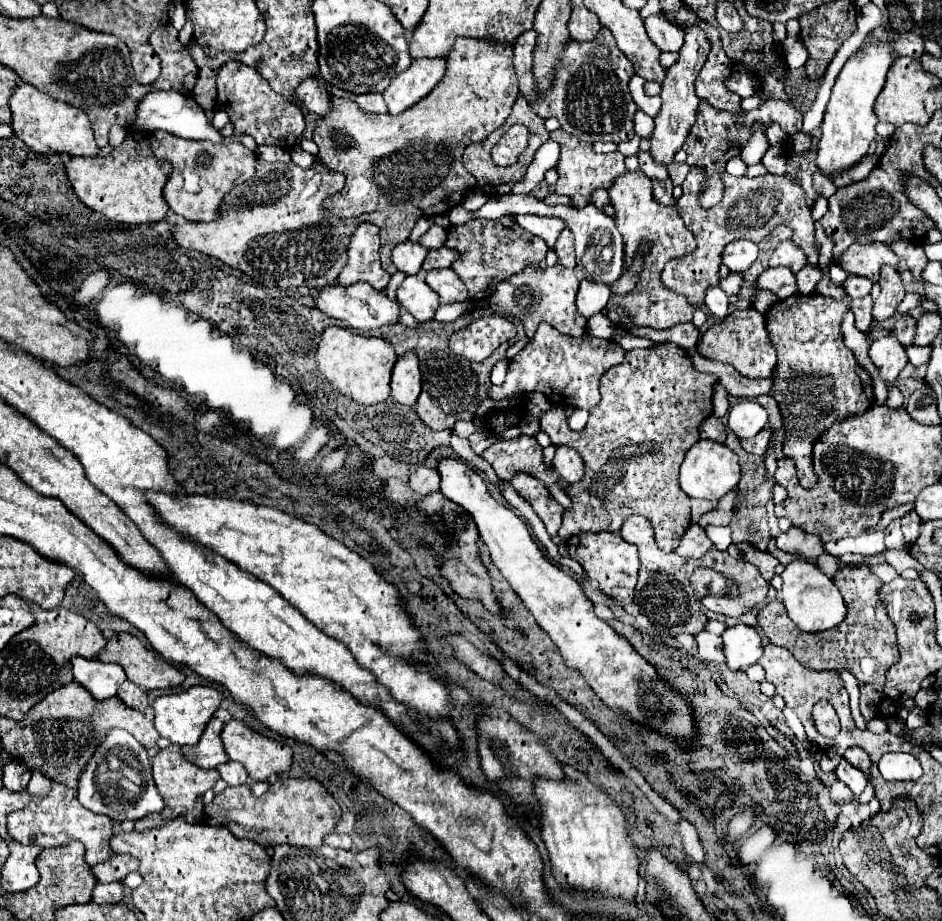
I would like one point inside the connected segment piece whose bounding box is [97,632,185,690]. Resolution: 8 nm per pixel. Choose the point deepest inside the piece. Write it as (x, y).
(143, 667)

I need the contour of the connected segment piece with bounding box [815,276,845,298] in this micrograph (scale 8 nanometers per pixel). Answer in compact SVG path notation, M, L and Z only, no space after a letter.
M823 276L823 278L821 278L821 282L819 282L819 286L815 288L815 292L817 292L817 294L823 294L823 296L833 296L833 298L843 298L843 296L845 296L845 290L839 288L839 286L835 286L829 276Z

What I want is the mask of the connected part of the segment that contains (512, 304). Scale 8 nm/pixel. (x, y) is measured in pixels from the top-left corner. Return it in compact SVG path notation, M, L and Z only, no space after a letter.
M559 264L553 268L525 268L497 284L493 296L489 298L489 302L491 302L489 306L495 314L519 320L525 328L527 338L533 338L533 334L541 322L549 322L563 334L581 336L585 332L587 322L575 310L577 290L579 290L579 278L569 268L563 268Z

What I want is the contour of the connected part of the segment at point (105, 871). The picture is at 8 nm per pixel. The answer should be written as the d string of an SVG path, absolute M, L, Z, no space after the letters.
M113 853L109 860L91 866L93 874L97 874L97 882L121 880L123 876L127 876L129 872L135 872L137 868L139 868L137 858L117 853Z

